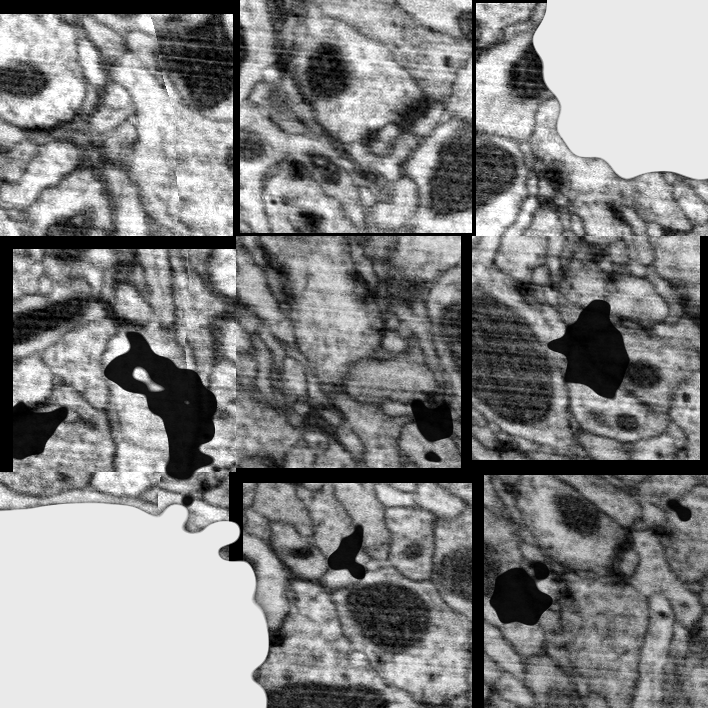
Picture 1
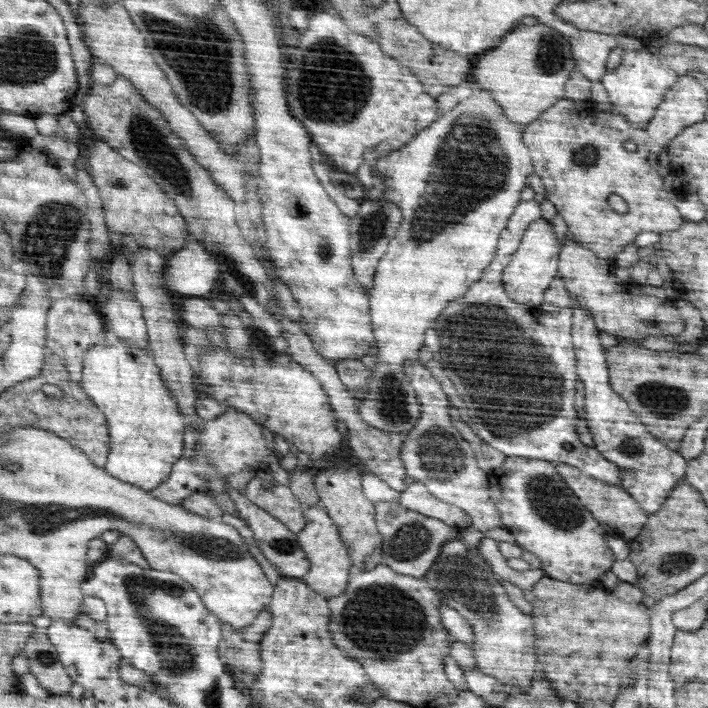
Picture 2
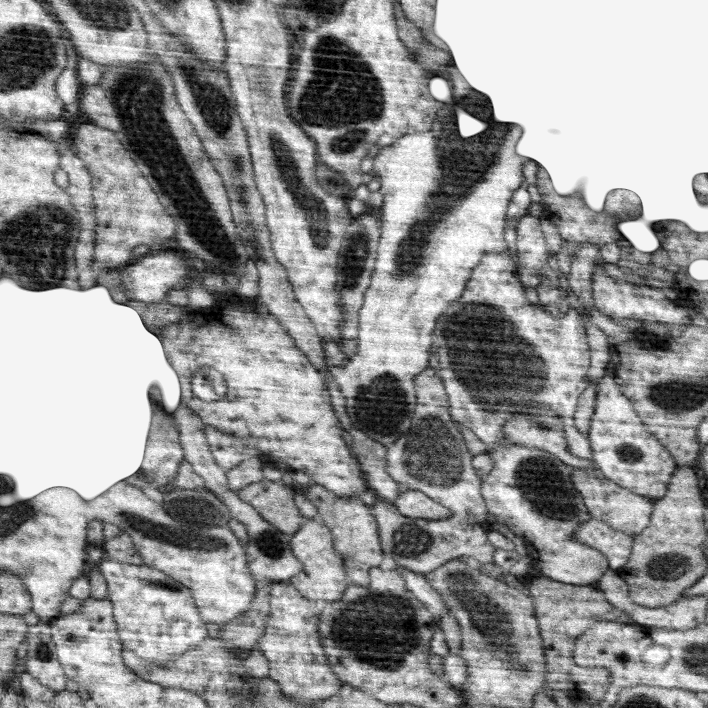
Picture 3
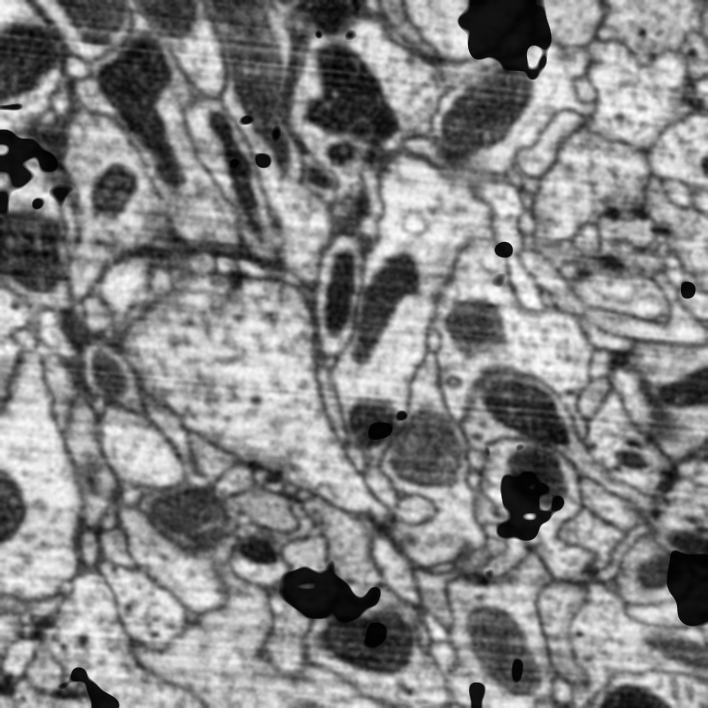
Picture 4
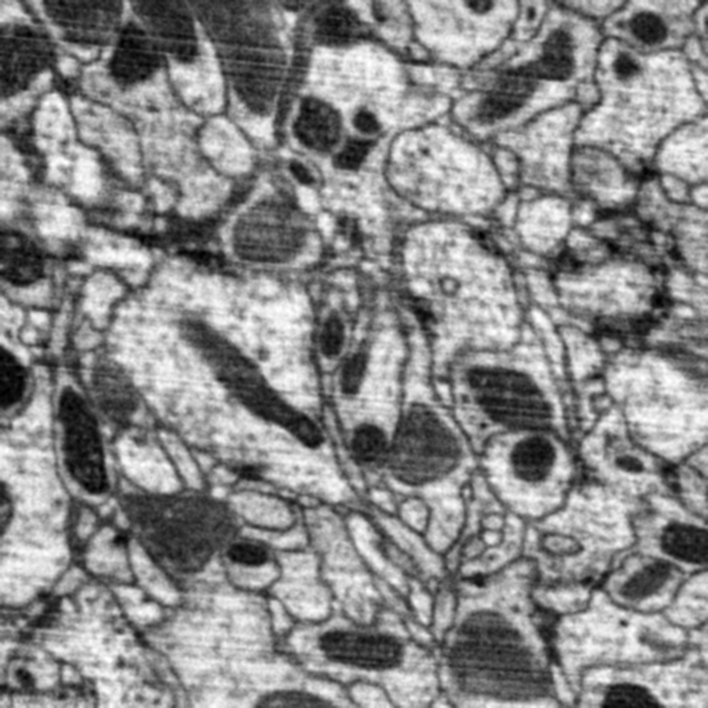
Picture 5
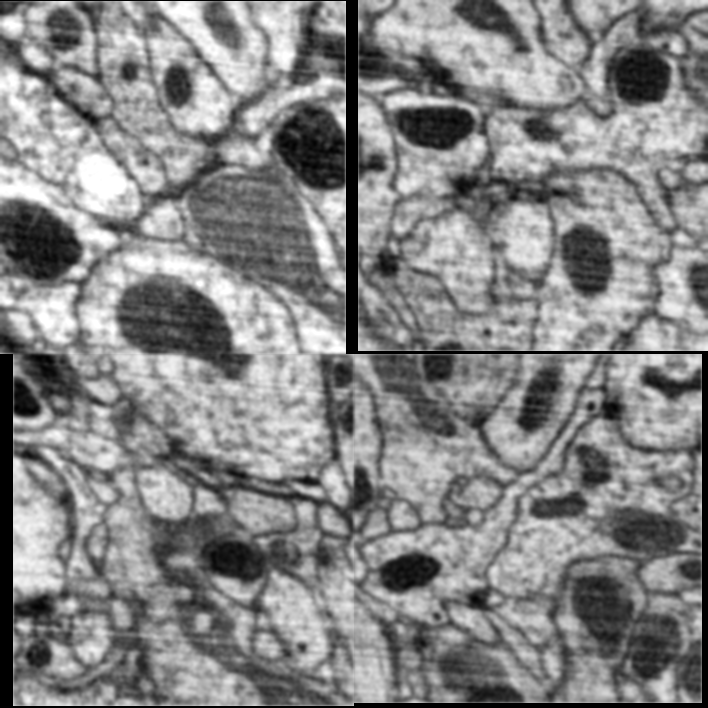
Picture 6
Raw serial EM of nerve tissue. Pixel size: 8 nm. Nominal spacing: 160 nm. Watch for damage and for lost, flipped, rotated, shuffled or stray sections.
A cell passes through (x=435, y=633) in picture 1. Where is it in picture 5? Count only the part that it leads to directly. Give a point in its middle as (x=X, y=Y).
(x=387, y=655)

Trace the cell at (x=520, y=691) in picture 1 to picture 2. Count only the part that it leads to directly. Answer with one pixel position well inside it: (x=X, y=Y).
(x=495, y=693)

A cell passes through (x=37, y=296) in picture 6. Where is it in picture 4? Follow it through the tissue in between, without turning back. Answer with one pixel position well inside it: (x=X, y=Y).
(x=128, y=282)

